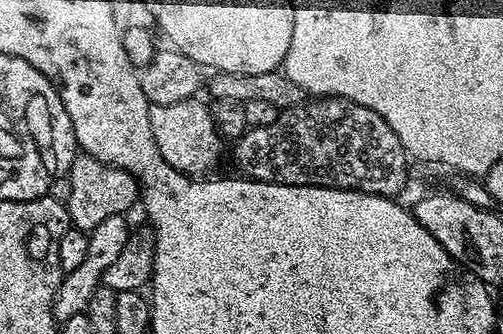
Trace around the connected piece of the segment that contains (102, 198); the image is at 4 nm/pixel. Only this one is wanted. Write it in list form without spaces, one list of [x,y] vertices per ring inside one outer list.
[[[86,154],[76,155],[75,161],[71,163],[71,169],[67,171],[65,177],[67,183],[67,204],[65,200],[65,216],[67,216],[72,225],[80,228],[81,231],[91,233],[97,226],[101,226],[101,222],[105,222],[105,218],[113,218],[114,216],[123,216],[131,207],[136,207],[137,201],[141,196],[139,182],[123,169],[111,167],[105,162],[99,161],[95,157]]]

